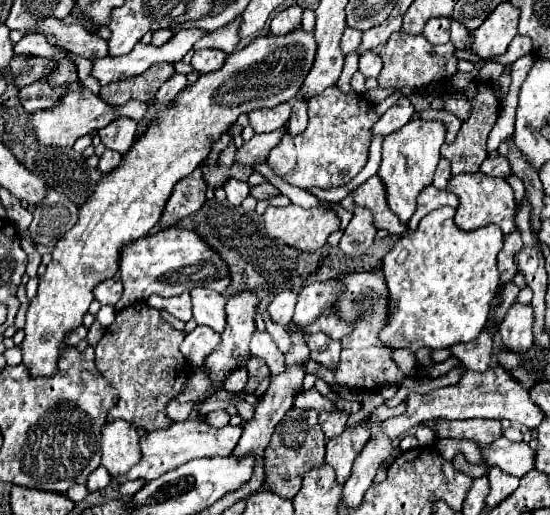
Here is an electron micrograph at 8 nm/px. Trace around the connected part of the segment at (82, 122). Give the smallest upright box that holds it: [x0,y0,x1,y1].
[27,88,147,148]

